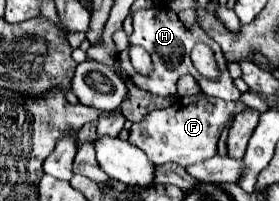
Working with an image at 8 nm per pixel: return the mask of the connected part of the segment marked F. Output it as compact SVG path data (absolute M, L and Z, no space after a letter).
M187 96L187 98L181 98L181 102L177 104L177 100L165 108L165 110L153 110L149 112L141 122L133 124L131 126L131 132L129 132L129 142L137 148L141 148L147 158L153 162L153 164L169 164L169 162L175 162L183 168L191 166L191 164L197 164L197 162L203 162L203 160L209 160L217 154L217 140L221 136L221 130L224 129L226 123L231 117L235 117L239 112L244 110L247 106L240 102L225 102L221 98L215 98L215 96Z

